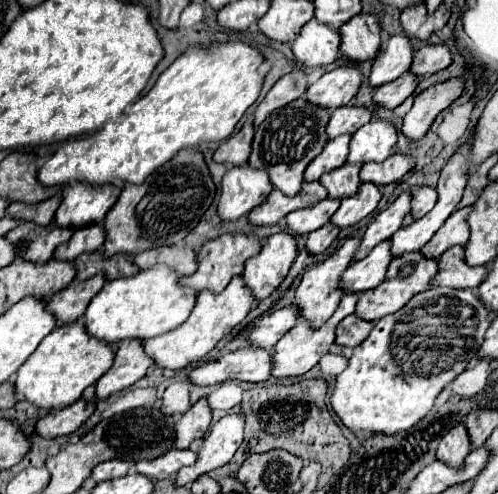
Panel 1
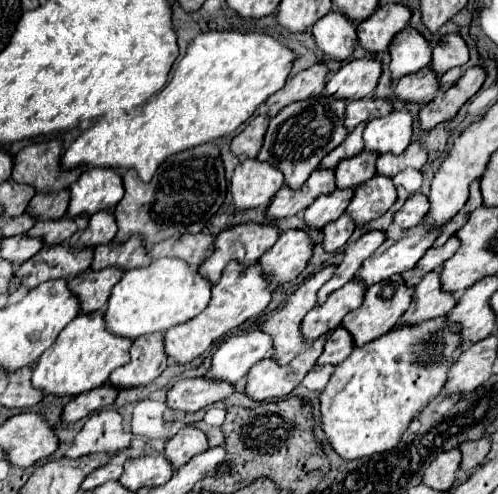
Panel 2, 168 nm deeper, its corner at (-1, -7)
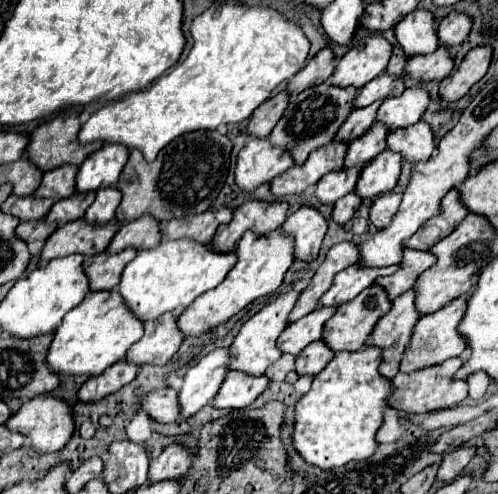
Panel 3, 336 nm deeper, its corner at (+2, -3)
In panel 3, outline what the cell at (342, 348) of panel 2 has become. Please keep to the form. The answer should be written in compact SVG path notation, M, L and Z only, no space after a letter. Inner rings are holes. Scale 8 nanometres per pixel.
M318 340L314 344L310 344L310 348L306 348L306 352L302 352L296 358L296 372L302 374L312 374L316 376L322 368L326 368L326 364L334 358L334 350L324 342Z

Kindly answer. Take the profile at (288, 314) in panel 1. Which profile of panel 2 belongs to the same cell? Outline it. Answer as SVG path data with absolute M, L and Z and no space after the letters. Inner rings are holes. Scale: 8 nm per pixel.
M261 330L229 336L211 358L211 370L205 374L209 380L237 384L245 378L245 372L269 354L271 340Z

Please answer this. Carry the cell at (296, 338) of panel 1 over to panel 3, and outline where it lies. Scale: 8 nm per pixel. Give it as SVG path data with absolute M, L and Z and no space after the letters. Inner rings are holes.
M230 370L212 404L216 408L228 408L228 410L246 408L268 388L268 384L270 378L266 374L250 376L248 372Z

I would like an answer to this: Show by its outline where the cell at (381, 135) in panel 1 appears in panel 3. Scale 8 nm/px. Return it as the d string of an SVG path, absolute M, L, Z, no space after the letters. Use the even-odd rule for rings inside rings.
M406 88L396 98L386 98L378 108L376 122L388 126L388 132L408 128L420 120L428 106L428 94L422 88Z

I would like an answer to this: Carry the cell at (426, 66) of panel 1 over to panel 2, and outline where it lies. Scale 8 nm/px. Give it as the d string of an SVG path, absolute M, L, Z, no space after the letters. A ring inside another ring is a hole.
M447 34L433 48L431 68L437 72L437 76L443 76L443 72L447 72L453 66L463 66L467 60L469 60L469 50L465 40L459 34Z

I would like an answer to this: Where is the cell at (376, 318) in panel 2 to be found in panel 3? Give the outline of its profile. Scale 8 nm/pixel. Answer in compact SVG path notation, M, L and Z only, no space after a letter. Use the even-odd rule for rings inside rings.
M372 284L366 288L366 292L360 292L350 304L342 304L338 312L324 324L324 340L332 350L360 350L366 346L366 340L370 338L370 332L374 330L374 324L378 324L378 316L384 316L384 312L390 310L390 298L386 296L384 288L378 288Z

